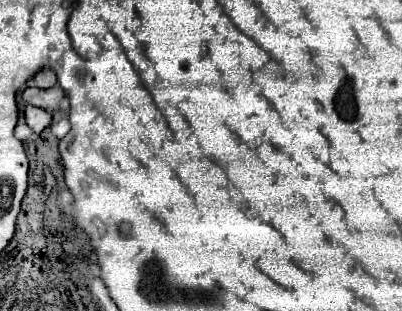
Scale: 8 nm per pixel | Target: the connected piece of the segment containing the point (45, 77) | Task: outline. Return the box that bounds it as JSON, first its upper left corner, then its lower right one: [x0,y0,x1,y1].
[27,68,57,88]

